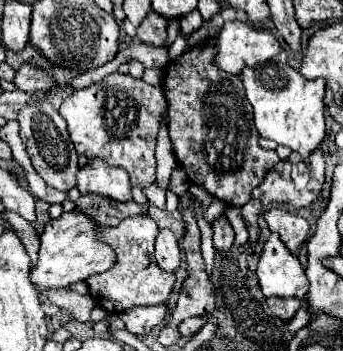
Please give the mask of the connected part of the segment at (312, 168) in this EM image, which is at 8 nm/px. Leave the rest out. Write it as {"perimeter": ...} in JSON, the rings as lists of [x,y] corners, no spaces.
{"perimeter":[[[321,147],[311,153],[307,164],[303,164],[303,160],[297,154],[291,154],[287,160],[281,160],[275,168],[271,168],[267,172],[263,184],[259,184],[259,188],[255,188],[255,192],[251,194],[251,200],[245,206],[241,206],[241,218],[247,224],[249,242],[257,242],[257,238],[259,238],[257,218],[271,202],[291,204],[293,208],[305,208],[317,200],[317,196],[323,188],[323,182],[325,182],[325,160]]]}

